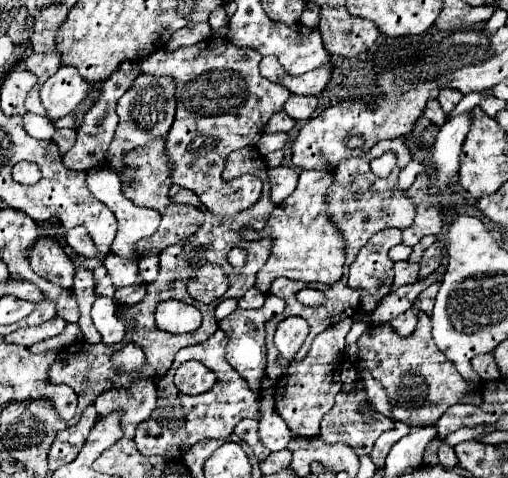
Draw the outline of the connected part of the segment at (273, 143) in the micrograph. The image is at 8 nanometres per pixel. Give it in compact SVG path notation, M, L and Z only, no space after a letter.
M263 133L263 137L257 141L257 149L261 155L267 155L271 151L283 149L287 141L287 133Z

